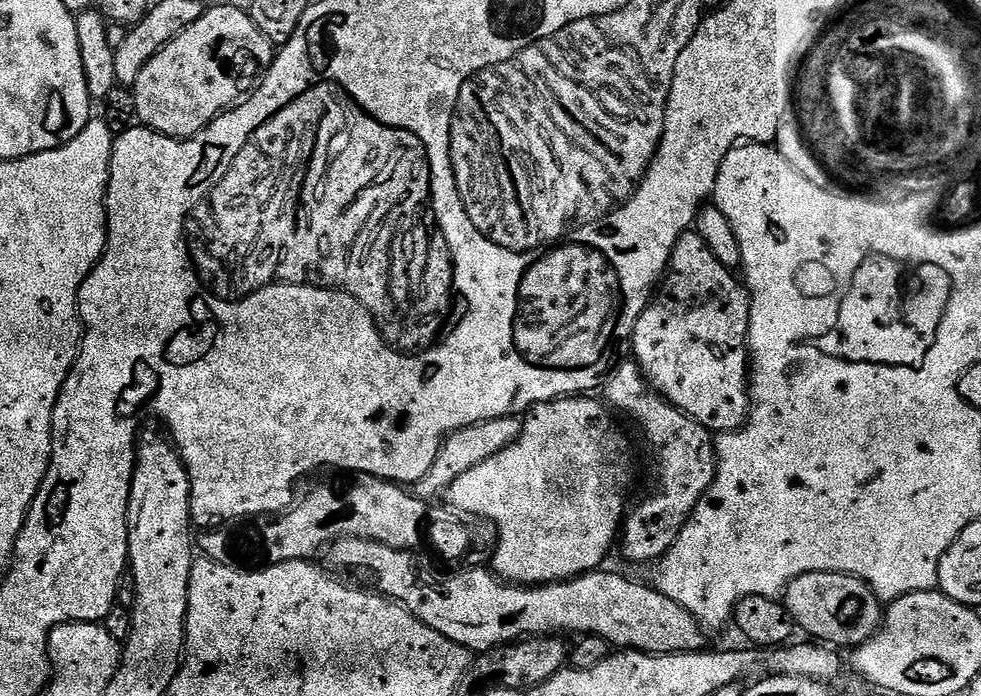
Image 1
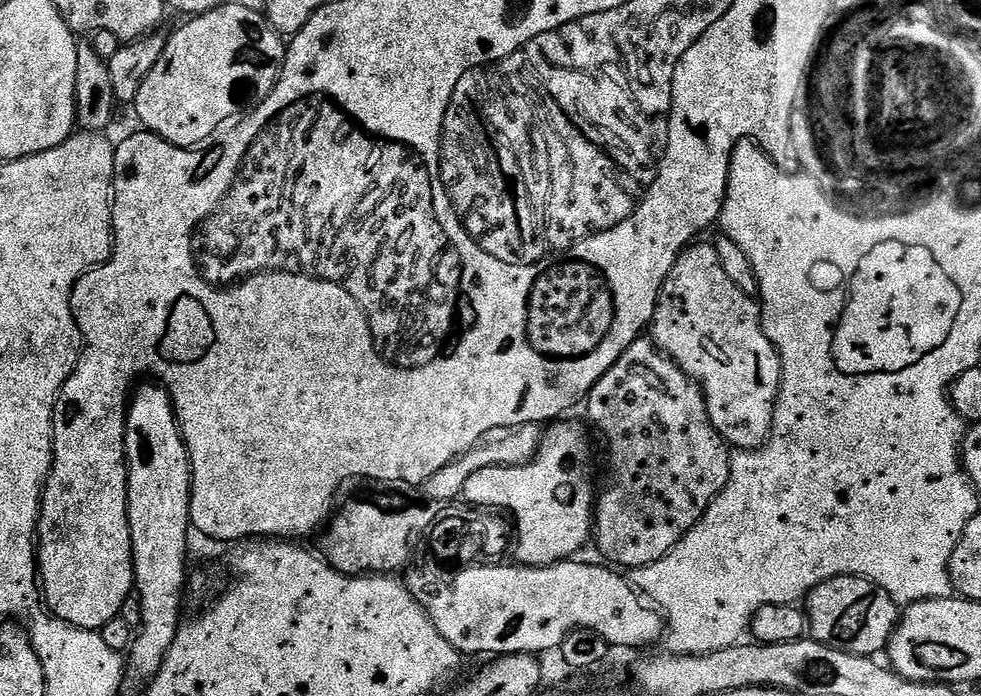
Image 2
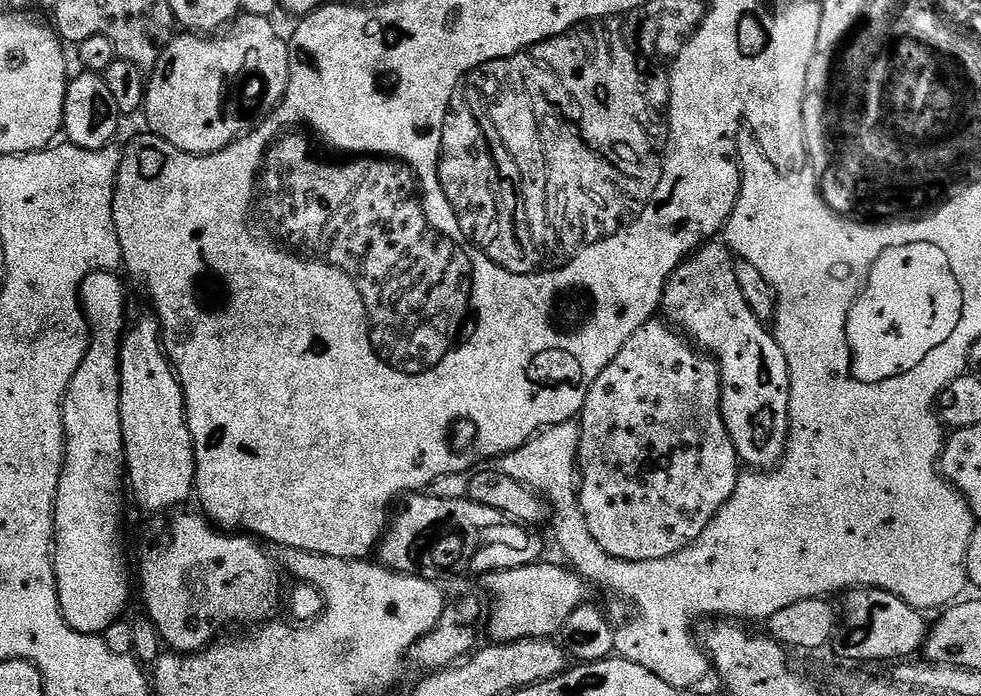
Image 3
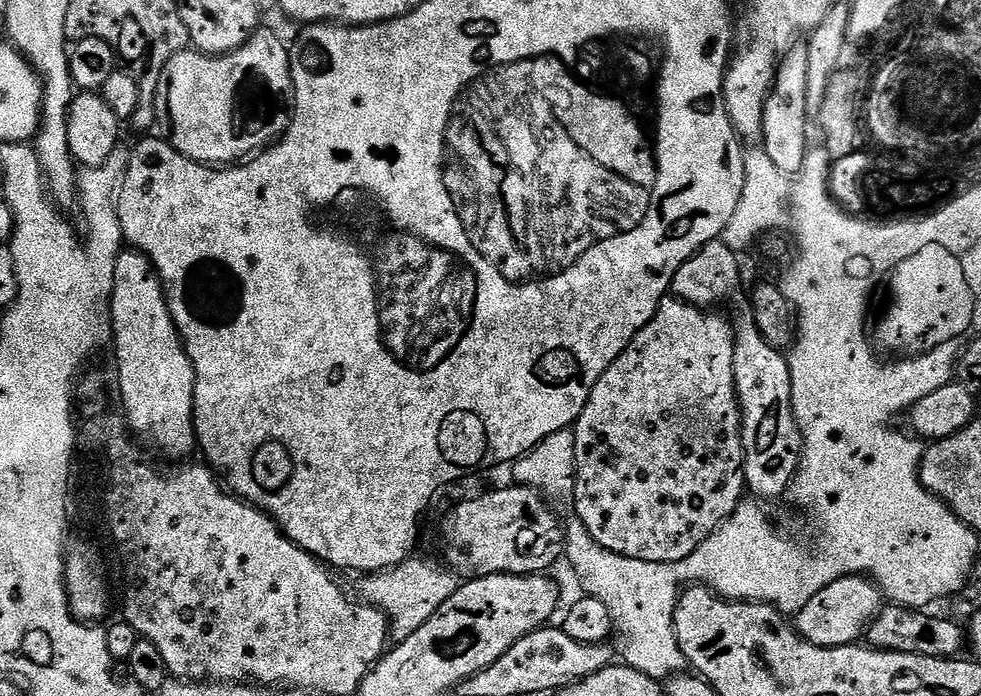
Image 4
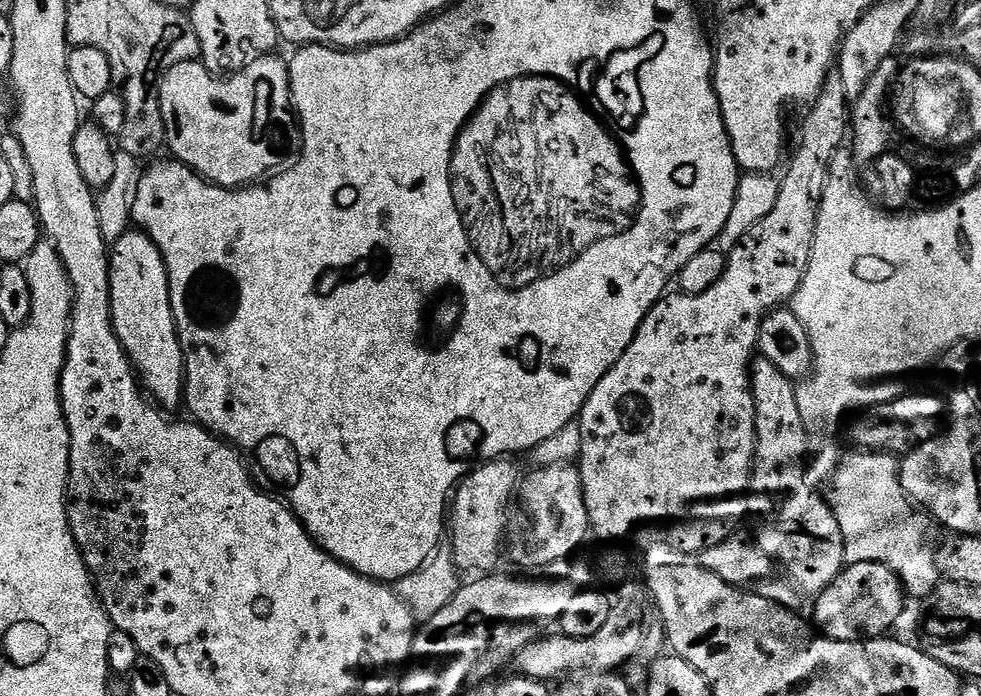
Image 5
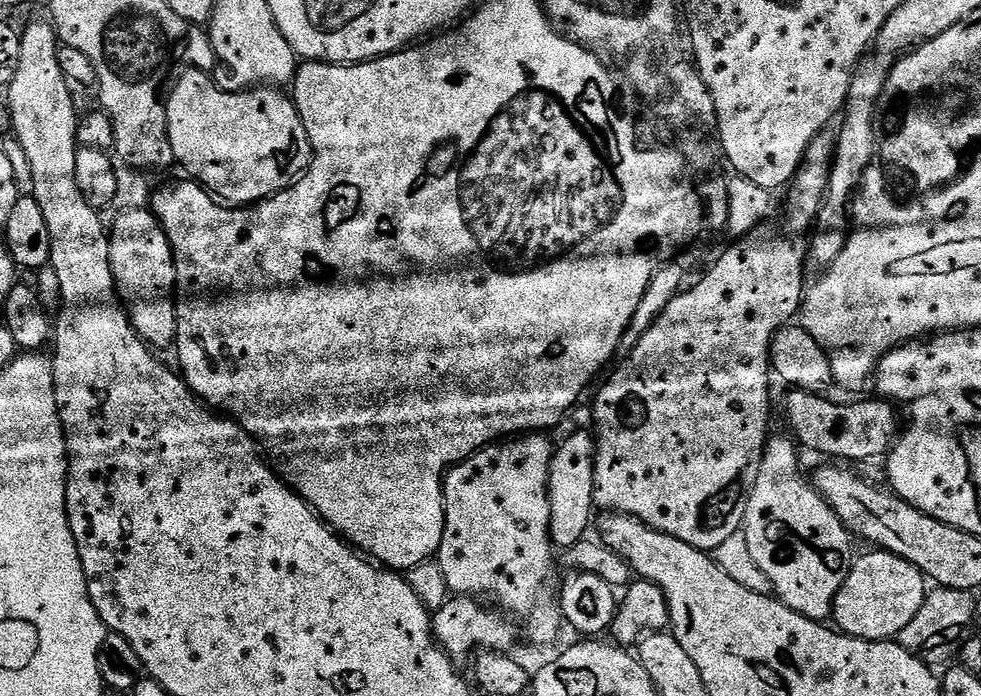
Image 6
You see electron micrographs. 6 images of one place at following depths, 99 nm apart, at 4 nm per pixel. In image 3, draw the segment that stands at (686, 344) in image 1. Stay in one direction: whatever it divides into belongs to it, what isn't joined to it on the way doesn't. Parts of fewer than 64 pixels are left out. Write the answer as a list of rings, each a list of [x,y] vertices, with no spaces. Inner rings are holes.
[[[709,242],[700,245],[691,254],[685,256],[684,261],[672,271],[672,277],[670,277],[668,285],[664,288],[662,312],[665,312],[663,315],[695,347],[711,356],[716,361],[716,365],[720,367],[720,409],[722,410],[722,418],[726,422],[726,430],[734,442],[736,453],[740,455],[741,461],[752,470],[771,470],[775,468],[779,464],[780,459],[784,457],[784,448],[788,444],[788,363],[786,362],[786,354],[782,354],[782,346],[778,346],[778,342],[775,335],[770,331],[769,325],[765,321],[758,319],[754,314],[754,310],[750,310],[746,298],[742,298],[742,286],[738,286],[738,278],[736,277],[736,260],[727,244],[723,242]]]

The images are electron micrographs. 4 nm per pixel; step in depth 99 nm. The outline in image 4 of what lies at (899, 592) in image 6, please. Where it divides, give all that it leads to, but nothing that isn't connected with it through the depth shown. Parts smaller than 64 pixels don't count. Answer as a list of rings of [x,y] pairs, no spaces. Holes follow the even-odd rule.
[[[847,576],[838,578],[838,582],[830,582],[826,590],[818,590],[802,610],[794,613],[794,627],[799,636],[819,648],[841,648],[847,644],[855,644],[867,633],[868,625],[876,618],[882,607],[882,593],[866,576]]]

